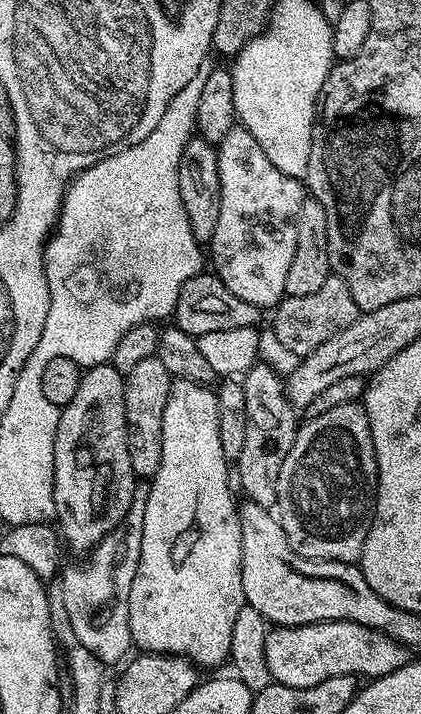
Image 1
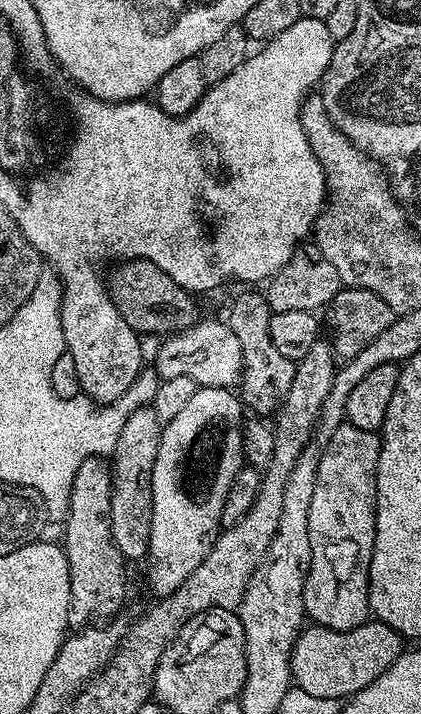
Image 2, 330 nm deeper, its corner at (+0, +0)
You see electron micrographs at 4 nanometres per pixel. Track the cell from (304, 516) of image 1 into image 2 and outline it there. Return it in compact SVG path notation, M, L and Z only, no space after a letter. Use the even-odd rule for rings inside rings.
M345 423L334 430L334 438L326 446L318 462L318 478L314 482L314 498L310 498L310 554L308 577L304 583L304 610L313 625L349 632L369 619L368 571L376 533L376 467L380 457L380 436L358 430Z

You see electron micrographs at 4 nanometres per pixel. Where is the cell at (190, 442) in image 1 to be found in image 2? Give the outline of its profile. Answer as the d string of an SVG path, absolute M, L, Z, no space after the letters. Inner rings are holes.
M197 387L194 398L190 398L190 402L182 406L182 411L163 425L164 433L152 475L152 525L146 557L148 584L156 591L157 597L168 596L178 590L178 586L182 586L182 582L202 566L206 554L210 554L212 544L221 531L220 519L222 506L226 506L226 494L230 494L230 486L238 470L246 464L242 446L245 419L245 405L235 391Z

